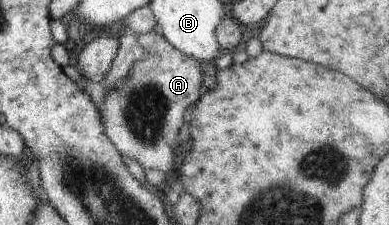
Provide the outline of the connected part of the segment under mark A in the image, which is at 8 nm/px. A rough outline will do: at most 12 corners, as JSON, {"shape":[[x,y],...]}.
{"shape":[[159,30],[105,94],[105,134],[144,170],[178,165],[204,66]]}

